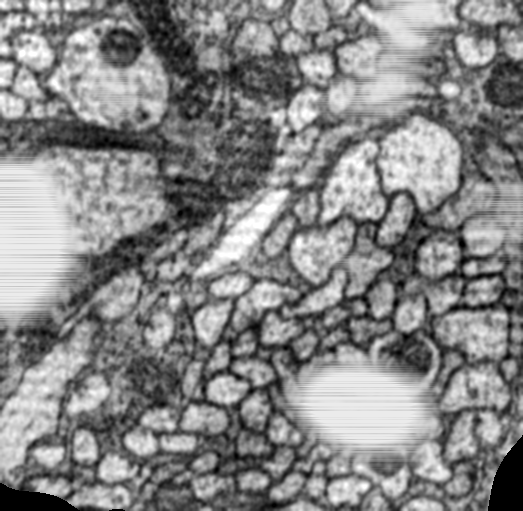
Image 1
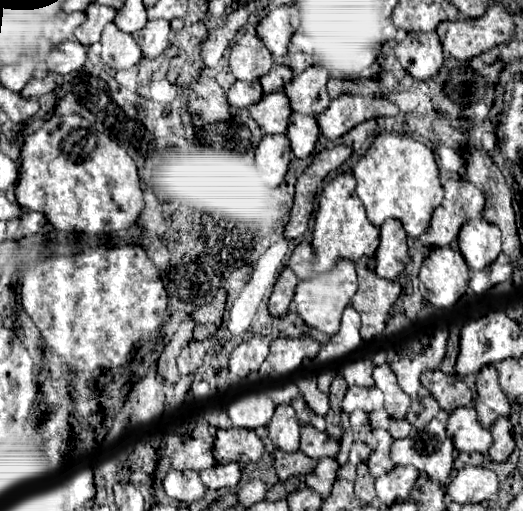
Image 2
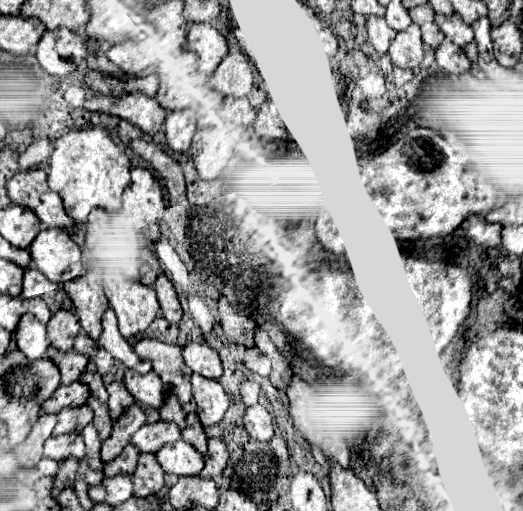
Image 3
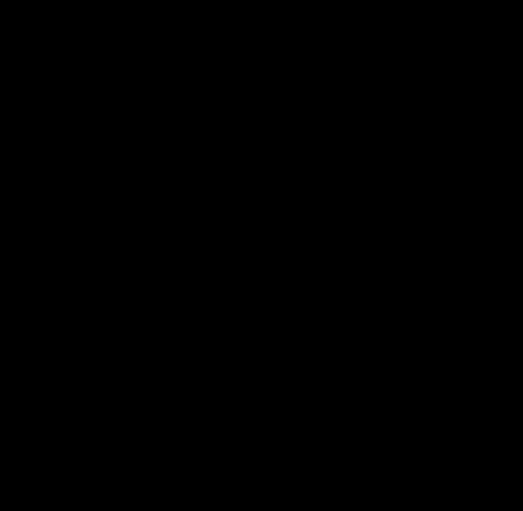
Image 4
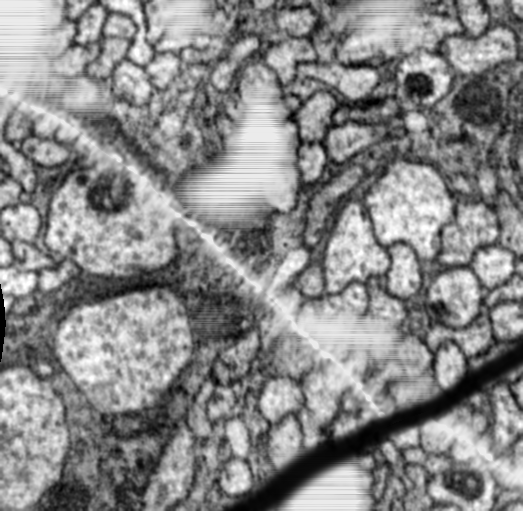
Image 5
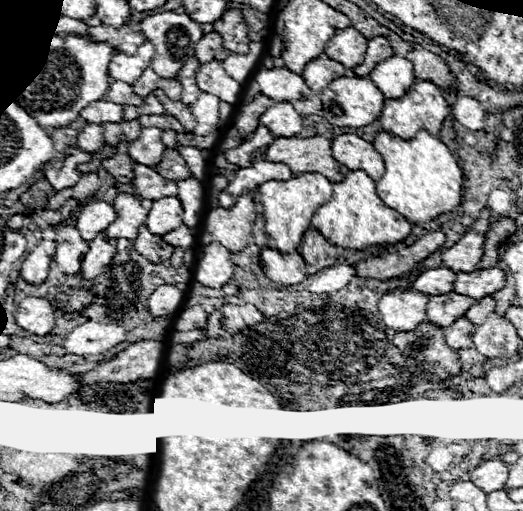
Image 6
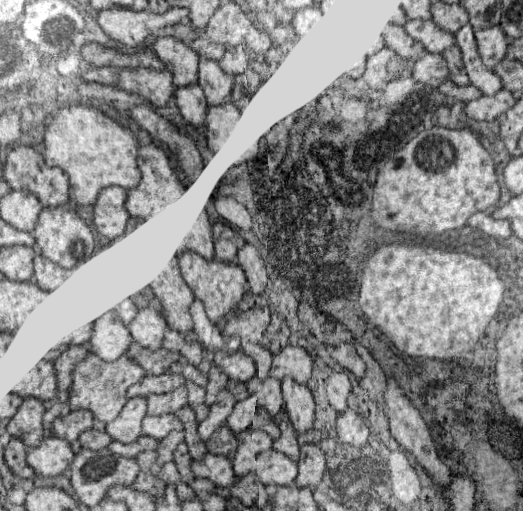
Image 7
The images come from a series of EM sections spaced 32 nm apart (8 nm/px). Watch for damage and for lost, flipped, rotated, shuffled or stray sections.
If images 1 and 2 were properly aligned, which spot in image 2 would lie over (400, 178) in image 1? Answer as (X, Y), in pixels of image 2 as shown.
(382, 203)

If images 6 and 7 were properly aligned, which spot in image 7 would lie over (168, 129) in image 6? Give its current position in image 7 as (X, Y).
(188, 452)

